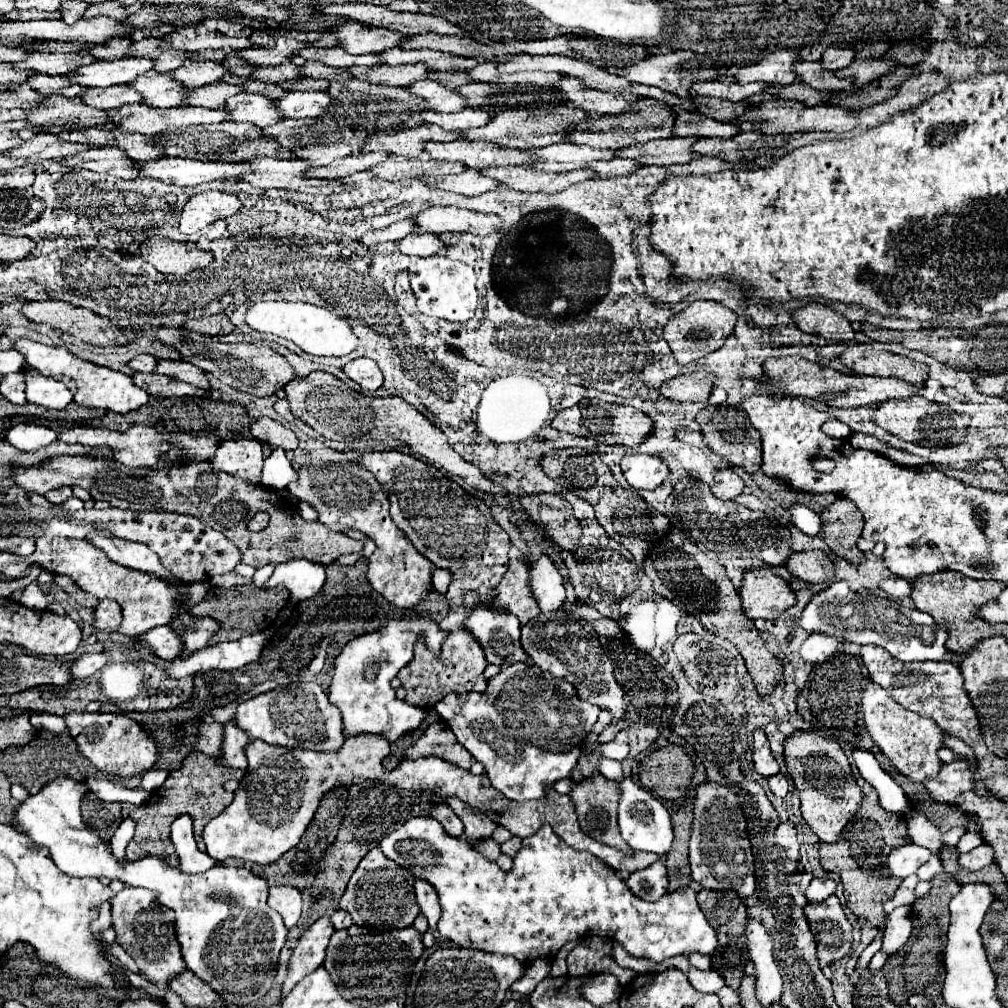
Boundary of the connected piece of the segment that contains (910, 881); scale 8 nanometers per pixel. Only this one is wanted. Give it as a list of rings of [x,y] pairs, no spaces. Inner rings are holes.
[[[912,874],[910,878],[904,878],[900,888],[896,890],[896,894],[890,898],[890,902],[884,904],[884,912],[890,914],[894,908],[898,906],[904,906],[904,904],[912,904],[912,898],[914,898],[914,888],[918,884],[918,878]]]

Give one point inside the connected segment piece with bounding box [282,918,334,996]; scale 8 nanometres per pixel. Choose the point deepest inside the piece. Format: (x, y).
(309, 954)

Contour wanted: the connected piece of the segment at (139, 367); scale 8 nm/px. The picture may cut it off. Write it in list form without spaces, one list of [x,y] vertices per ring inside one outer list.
[[[140,354],[140,356],[136,356],[128,366],[130,366],[134,372],[154,372],[156,364],[158,364],[158,360],[156,360],[154,356],[150,356],[150,354]]]

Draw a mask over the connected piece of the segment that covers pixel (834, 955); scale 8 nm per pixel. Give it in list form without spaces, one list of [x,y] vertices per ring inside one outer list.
[[[836,896],[818,904],[806,904],[804,916],[816,940],[820,968],[844,958],[852,946],[852,926]]]

